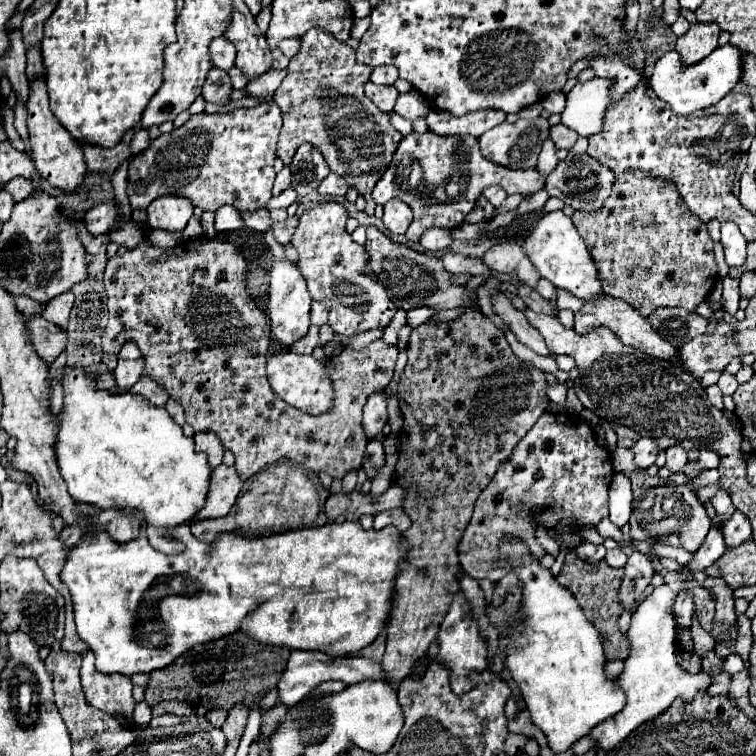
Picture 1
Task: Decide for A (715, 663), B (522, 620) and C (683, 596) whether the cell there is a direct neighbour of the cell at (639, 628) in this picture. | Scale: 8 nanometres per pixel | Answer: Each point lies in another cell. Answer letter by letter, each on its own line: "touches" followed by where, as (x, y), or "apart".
A: touches (706, 673)
B: touches (616, 712)
C: touches (673, 615)

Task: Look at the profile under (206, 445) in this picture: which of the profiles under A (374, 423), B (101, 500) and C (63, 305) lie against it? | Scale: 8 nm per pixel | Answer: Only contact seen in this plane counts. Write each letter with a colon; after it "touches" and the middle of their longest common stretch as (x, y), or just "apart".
A: apart
B: touches (201, 452)
C: apart

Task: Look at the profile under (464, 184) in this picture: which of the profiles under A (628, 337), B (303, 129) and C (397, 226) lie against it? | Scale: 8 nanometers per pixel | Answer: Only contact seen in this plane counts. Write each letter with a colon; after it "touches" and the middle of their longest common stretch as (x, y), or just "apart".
A: apart
B: touches (384, 172)
C: touches (408, 205)

